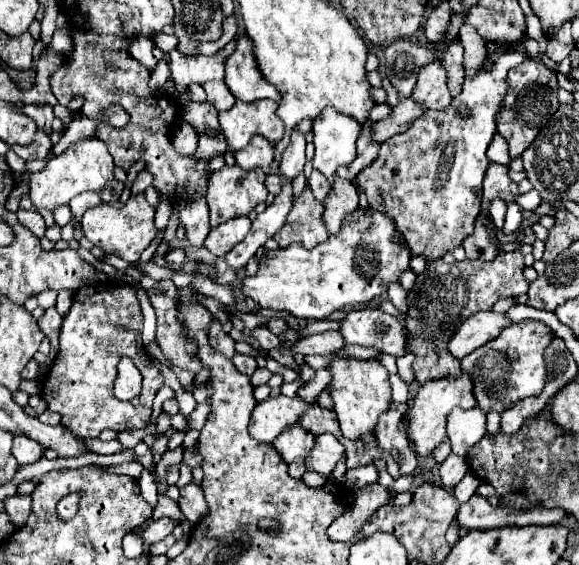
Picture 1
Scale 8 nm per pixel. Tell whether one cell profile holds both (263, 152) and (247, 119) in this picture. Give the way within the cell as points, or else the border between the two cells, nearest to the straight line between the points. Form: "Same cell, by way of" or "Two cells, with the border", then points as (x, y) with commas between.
Two cells, with the border (233, 152), (246, 147), (254, 135), (261, 135), (274, 145)

